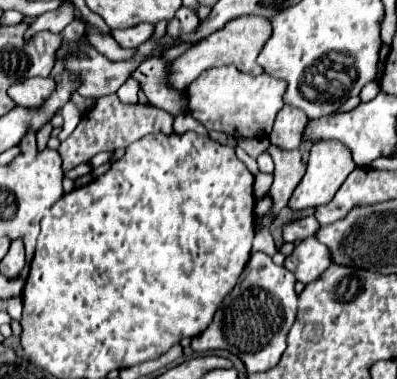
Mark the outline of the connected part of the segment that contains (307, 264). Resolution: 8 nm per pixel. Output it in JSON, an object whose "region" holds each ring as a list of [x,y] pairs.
{"region":[[[307,238],[295,246],[293,254],[285,260],[285,268],[295,274],[297,280],[303,284],[309,284],[333,264],[333,258],[329,260],[329,250],[317,242],[317,238]]]}

